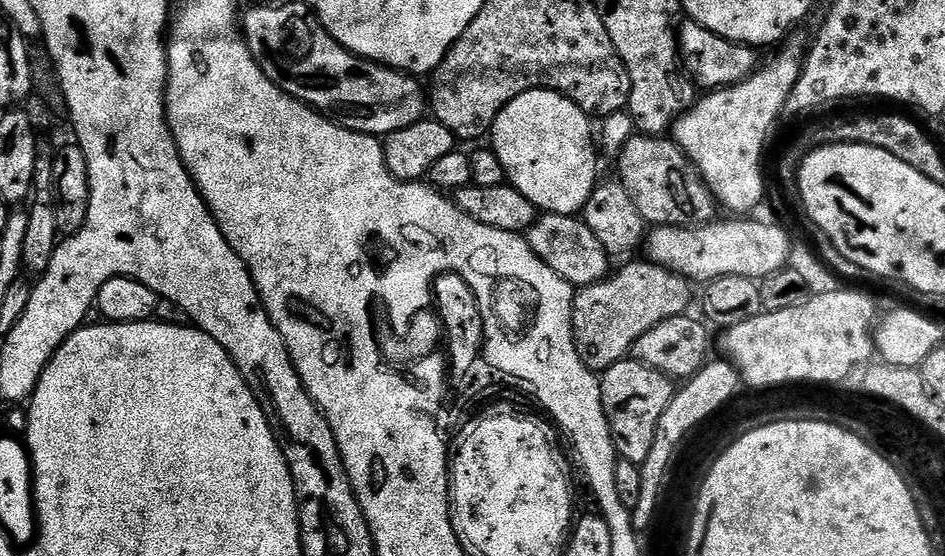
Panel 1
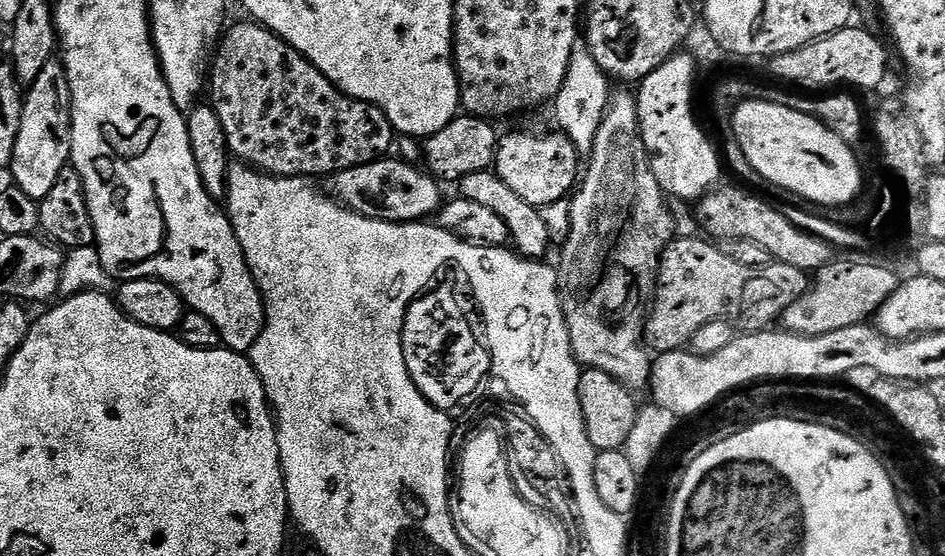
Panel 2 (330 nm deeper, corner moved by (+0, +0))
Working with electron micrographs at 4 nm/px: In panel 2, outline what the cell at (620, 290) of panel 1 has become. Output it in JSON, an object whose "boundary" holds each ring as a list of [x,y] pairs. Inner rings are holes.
{"boundary":[[[692,236],[674,238],[660,254],[658,267],[654,273],[654,291],[651,293],[652,309],[647,309],[644,318],[643,343],[653,353],[679,352],[691,341],[698,326],[706,326],[706,322],[725,319],[729,322],[740,320],[739,331],[747,334],[762,332],[783,315],[790,304],[810,287],[809,277],[794,266],[786,266],[779,262],[769,262],[762,266],[741,266],[731,258],[726,258],[715,243],[707,239],[695,240]]]}

